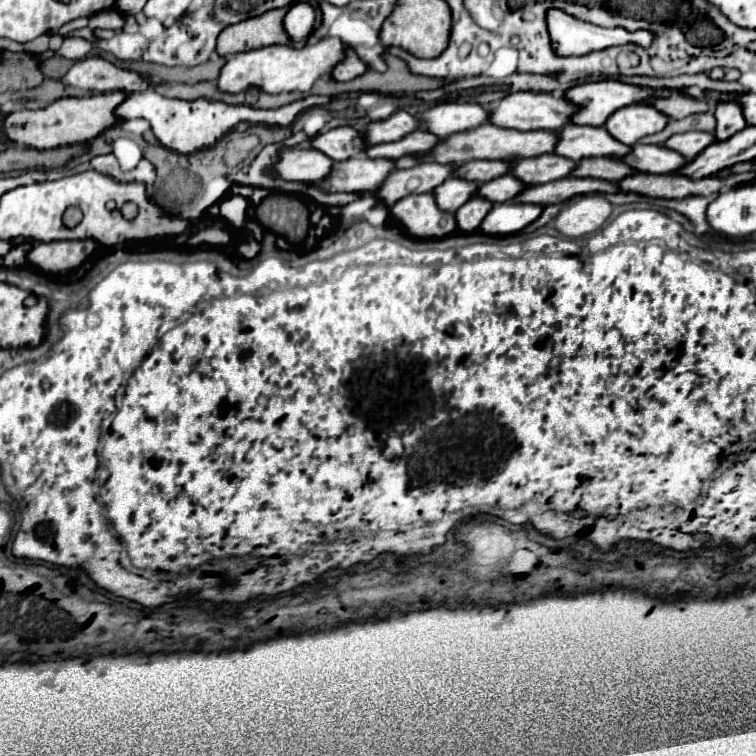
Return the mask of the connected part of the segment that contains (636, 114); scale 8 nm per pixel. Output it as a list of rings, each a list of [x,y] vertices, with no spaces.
[[[633,104],[617,110],[609,116],[605,128],[607,132],[623,144],[633,146],[647,134],[661,132],[669,122],[669,116],[659,112],[651,104]]]

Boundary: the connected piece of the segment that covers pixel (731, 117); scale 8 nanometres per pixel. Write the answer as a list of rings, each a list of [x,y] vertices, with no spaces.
[[[719,102],[715,118],[717,118],[717,128],[715,128],[717,140],[727,140],[747,126],[743,110],[741,106],[737,106],[737,102]]]

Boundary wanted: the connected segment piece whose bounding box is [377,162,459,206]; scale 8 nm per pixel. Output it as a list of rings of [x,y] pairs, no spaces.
[[[421,162],[413,168],[395,170],[385,184],[377,190],[377,196],[387,204],[393,206],[397,200],[409,194],[423,194],[433,192],[441,186],[449,176],[455,176],[459,164],[439,164],[439,162]]]

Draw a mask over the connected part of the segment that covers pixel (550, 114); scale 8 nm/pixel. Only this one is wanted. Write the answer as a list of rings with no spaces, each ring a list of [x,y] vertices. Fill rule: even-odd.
[[[515,92],[509,94],[499,102],[497,108],[491,110],[491,122],[501,126],[501,128],[513,128],[513,130],[561,130],[565,124],[571,122],[571,116],[579,108],[569,102],[565,96],[555,98],[553,94],[543,94],[543,92]]]

